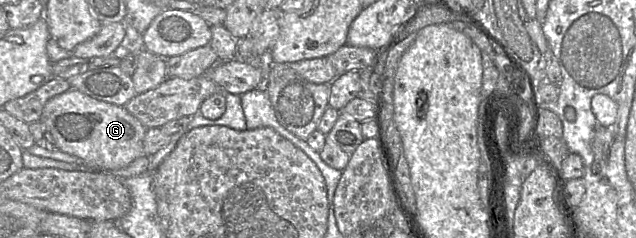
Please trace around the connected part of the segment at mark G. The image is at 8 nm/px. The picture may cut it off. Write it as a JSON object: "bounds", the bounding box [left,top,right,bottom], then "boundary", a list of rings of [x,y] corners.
{"bounds":[40,89,147,170],"boundary":[[[77,89],[51,98],[43,108],[40,122],[51,132],[60,151],[80,158],[91,169],[117,170],[146,156],[143,141],[147,128],[137,118],[124,106],[99,101]]]}

